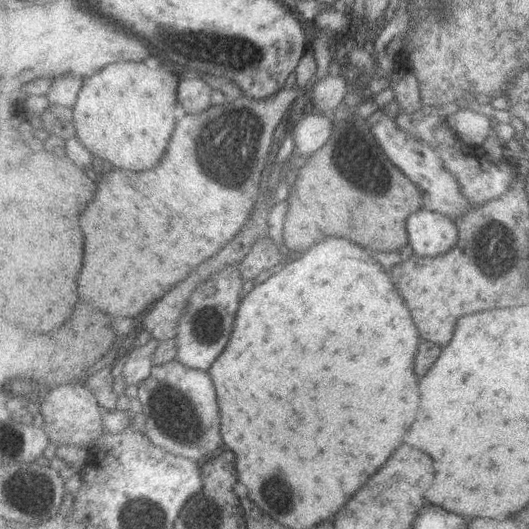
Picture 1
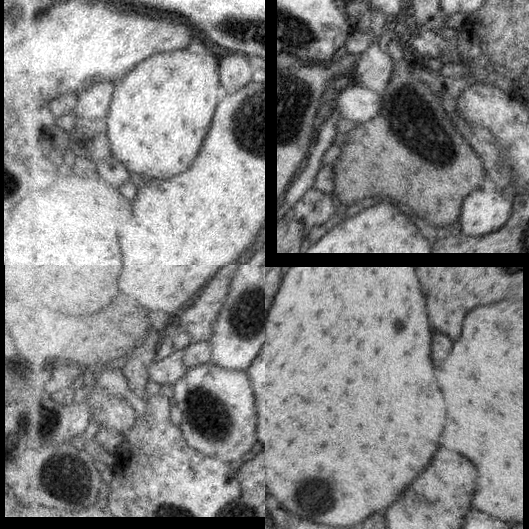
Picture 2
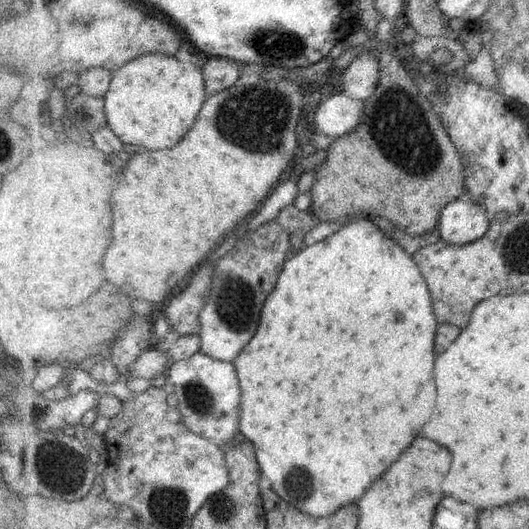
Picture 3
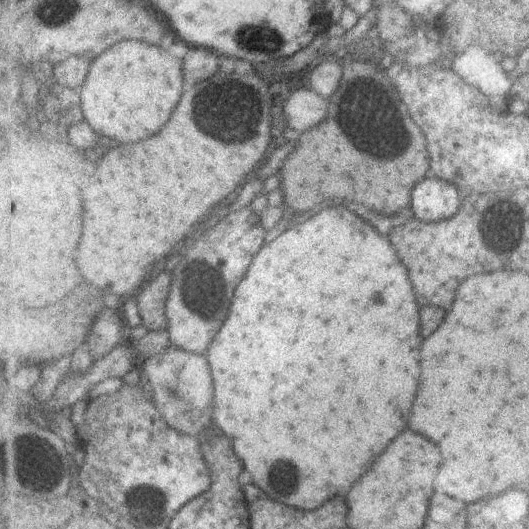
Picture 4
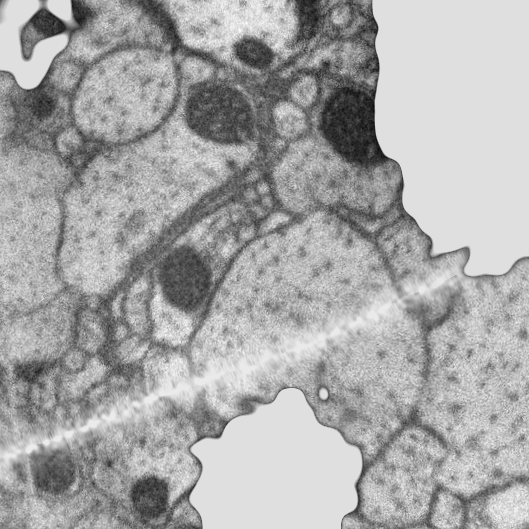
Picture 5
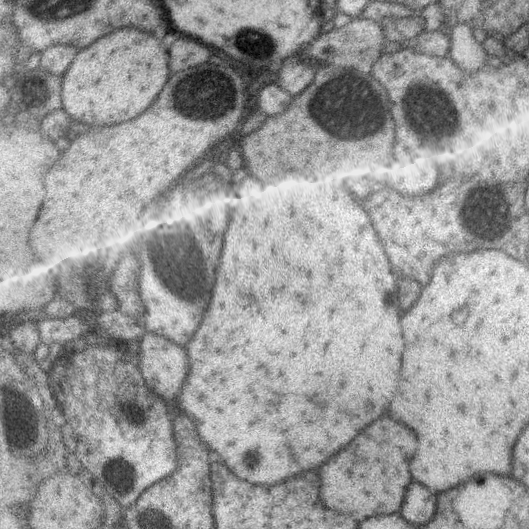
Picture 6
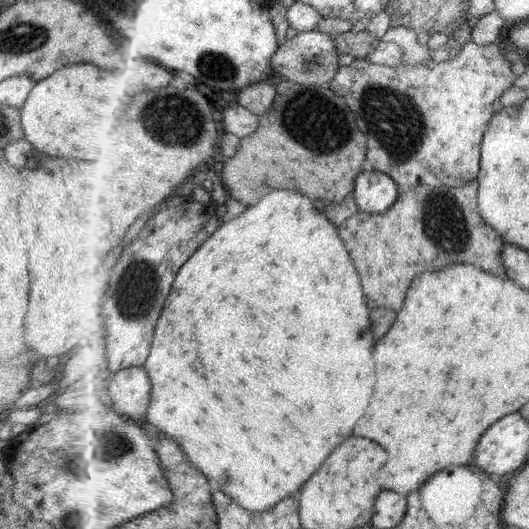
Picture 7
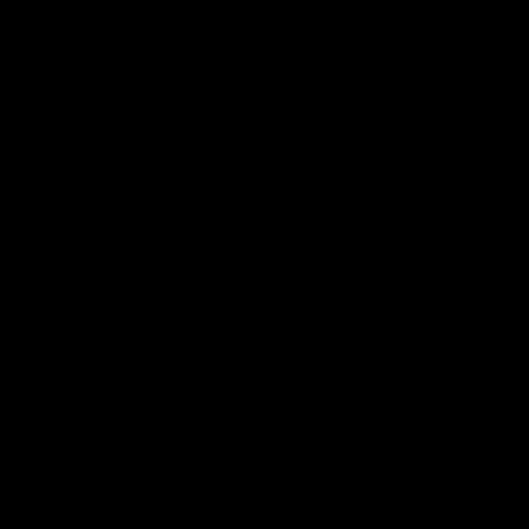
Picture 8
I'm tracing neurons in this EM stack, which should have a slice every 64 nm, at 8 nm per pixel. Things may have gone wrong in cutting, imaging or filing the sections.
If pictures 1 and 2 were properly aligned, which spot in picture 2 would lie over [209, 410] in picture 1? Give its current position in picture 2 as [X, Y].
[252, 412]

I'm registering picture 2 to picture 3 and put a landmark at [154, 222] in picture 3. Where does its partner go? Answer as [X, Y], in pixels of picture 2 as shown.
[159, 252]

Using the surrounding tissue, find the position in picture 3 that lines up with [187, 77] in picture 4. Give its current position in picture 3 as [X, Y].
[208, 87]

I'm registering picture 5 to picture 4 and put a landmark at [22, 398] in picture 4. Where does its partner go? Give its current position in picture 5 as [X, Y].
[23, 406]

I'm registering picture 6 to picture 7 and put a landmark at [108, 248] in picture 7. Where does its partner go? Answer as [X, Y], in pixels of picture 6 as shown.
[126, 216]

